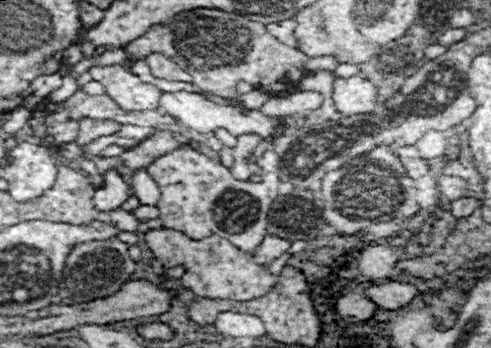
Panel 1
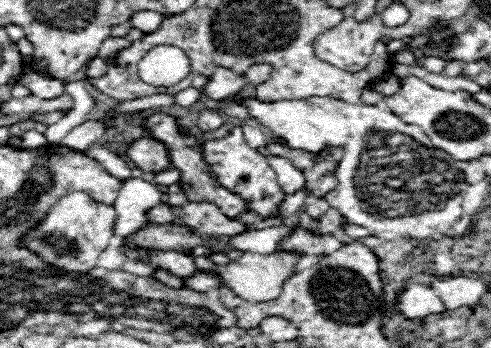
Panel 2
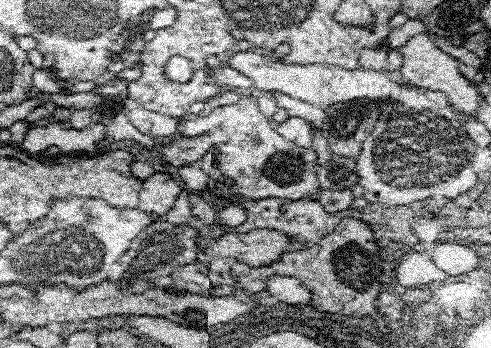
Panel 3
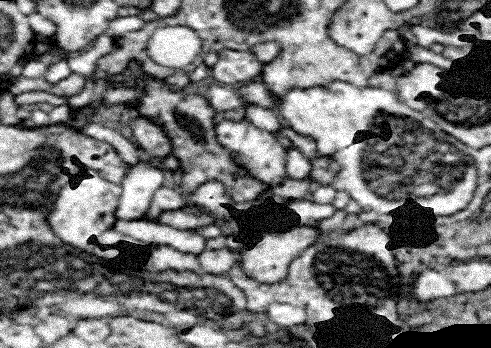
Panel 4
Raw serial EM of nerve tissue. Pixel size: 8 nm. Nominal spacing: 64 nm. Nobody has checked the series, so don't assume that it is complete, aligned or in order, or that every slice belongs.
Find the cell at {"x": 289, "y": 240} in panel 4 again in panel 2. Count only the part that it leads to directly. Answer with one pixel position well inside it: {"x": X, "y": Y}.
{"x": 257, "y": 278}

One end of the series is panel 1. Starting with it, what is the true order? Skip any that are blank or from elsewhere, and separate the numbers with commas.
1, 3, 2, 4

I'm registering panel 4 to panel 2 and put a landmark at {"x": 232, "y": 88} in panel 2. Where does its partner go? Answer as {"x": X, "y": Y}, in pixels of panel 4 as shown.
{"x": 240, "y": 69}

